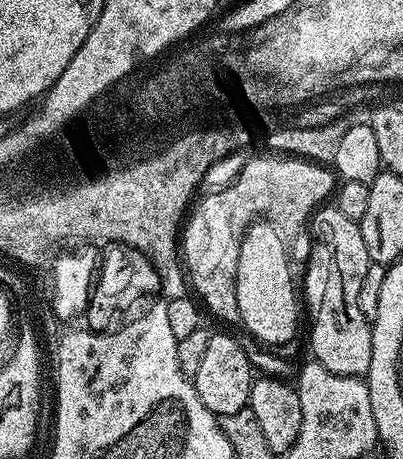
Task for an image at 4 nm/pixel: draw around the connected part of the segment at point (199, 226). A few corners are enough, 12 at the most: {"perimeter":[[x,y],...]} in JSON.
{"perimeter":[[266,154],[200,198],[182,228],[196,296],[231,283],[235,243],[283,214],[295,235],[336,190],[326,166]]}

